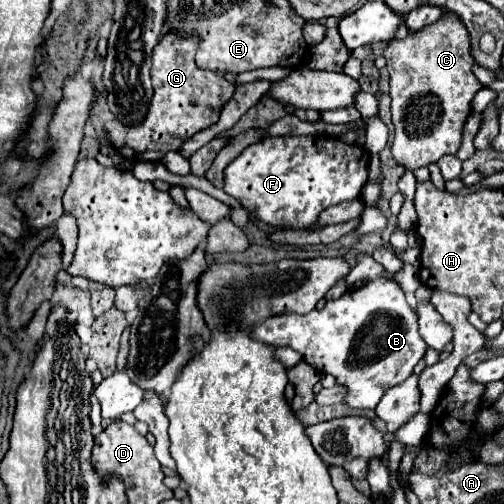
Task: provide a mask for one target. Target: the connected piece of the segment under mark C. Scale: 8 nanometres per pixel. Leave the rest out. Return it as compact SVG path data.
M445 12L437 22L421 28L419 32L413 32L409 34L407 38L403 40L391 40L387 44L387 48L383 50L383 56L387 60L387 70L389 70L389 84L391 84L391 90L389 90L389 96L391 96L391 114L393 114L393 126L395 126L395 134L393 134L393 156L397 160L397 164L405 166L409 164L409 168L419 168L419 166L431 166L435 164L441 156L445 154L457 154L459 146L461 146L461 140L463 140L463 124L465 120L469 118L471 114L471 100L475 98L475 94L483 88L481 82L475 78L475 74L471 72L475 60L473 60L473 54L471 54L471 38L469 38L469 32L467 32L467 26L463 24L463 20L455 14L455 12Z

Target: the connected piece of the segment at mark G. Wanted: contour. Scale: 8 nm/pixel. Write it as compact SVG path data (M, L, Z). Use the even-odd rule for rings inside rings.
M167 32L161 36L157 48L153 48L153 68L151 80L155 88L155 96L151 100L145 124L137 128L121 128L117 118L109 112L105 104L105 92L101 100L95 104L95 114L89 118L97 136L105 136L109 132L113 146L117 152L131 162L151 160L159 162L165 152L179 150L185 140L197 134L203 128L213 126L219 120L223 106L233 98L235 84L225 80L215 72L201 72L195 64L195 54L201 38L197 34L183 34L183 32Z

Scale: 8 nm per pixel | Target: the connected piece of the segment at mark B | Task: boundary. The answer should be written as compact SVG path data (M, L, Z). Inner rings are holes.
M377 278L359 290L345 292L339 300L327 302L323 310L269 316L253 328L253 336L265 344L291 346L319 374L333 374L337 384L347 388L345 404L351 408L375 408L387 388L413 374L415 364L429 348L419 336L417 320L419 316L407 304L399 286L393 280Z

